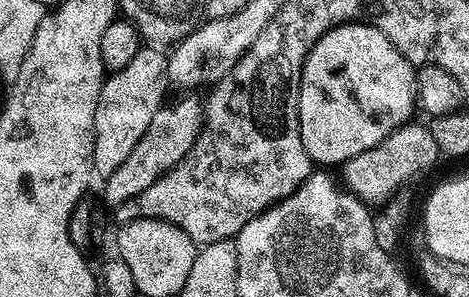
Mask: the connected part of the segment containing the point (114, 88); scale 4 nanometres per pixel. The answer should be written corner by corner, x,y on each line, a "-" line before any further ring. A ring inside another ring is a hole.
153,44
142,45
139,52
127,64
127,68
112,71
101,86
93,121
93,160
91,170
104,180
135,152
135,144
147,132
155,112
166,101
165,89
170,89
168,57
164,49

